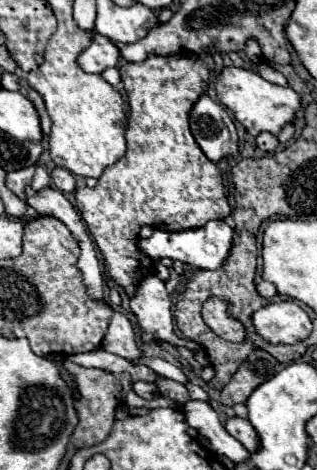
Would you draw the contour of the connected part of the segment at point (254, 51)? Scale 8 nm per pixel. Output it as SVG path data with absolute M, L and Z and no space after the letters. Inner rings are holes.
M249 39L249 41L247 41L245 53L247 53L247 57L251 59L251 62L255 64L262 62L261 47L259 47L259 43L257 43L255 39Z

